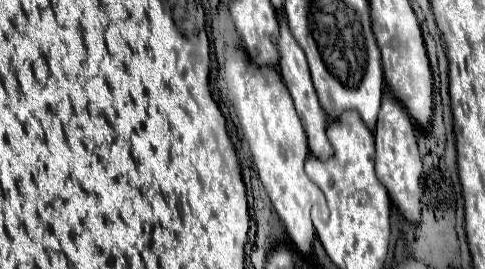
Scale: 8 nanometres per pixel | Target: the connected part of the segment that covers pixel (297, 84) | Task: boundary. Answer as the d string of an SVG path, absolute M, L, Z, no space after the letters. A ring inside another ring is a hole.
M282 16L280 18L280 36L278 36L278 52L280 52L280 76L284 78L284 84L288 86L292 98L294 98L294 104L296 104L296 112L302 120L302 126L308 134L308 146L310 146L310 152L314 156L318 156L320 160L328 160L332 156L332 148L330 148L330 142L326 140L326 122L328 122L328 116L326 112L322 110L320 102L318 102L318 96L314 92L314 86L312 86L312 78L310 78L310 68L308 68L308 60L306 60L306 54L302 52L300 44L294 40L288 24L286 24L286 18Z

